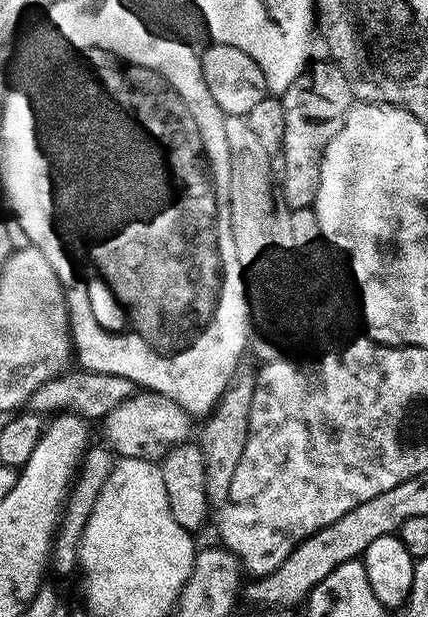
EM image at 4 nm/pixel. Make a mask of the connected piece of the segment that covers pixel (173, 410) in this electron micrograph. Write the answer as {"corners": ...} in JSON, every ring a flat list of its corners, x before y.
{"corners":[[137,392,101,419,102,441,119,458,136,458,158,463,174,446,179,446,192,437,191,422,192,415,184,412,173,400,160,394]]}

